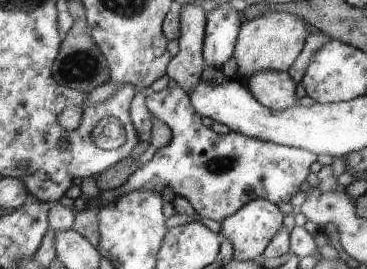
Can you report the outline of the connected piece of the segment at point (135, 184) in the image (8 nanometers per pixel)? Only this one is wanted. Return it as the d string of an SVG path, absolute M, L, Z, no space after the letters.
M178 86L177 88L168 89L164 88L160 92L153 92L148 91L147 97L145 99L145 105L147 109L150 111L151 115L159 117L163 122L166 122L172 129L173 129L173 138L172 141L165 145L163 148L160 148L156 151L155 156L150 160L147 161L142 167L138 168L136 171L132 172L132 175L128 178L128 181L119 188L108 190L108 191L100 191L100 195L97 198L88 199L86 203L86 207L82 210L86 209L95 209L98 210L102 207L102 205L106 205L106 203L116 203L117 199L124 194L133 192L134 190L146 190L149 192L160 192L164 191L164 187L170 189L176 196L181 196L185 198L194 208L195 210L195 217L201 218L210 218L211 220L221 221L223 222L227 217L230 217L233 213L236 213L239 209L242 209L244 205L246 205L249 201L264 198L274 203L288 203L292 201L292 197L300 191L300 185L306 181L306 177L310 175L310 165L318 159L318 155L310 150L305 150L302 148L295 148L292 146L285 146L282 144L277 144L274 142L269 142L266 140L261 140L255 137L248 137L247 135L230 131L227 134L219 134L212 129L212 126L207 127L202 123L202 116L198 111L195 110L193 106L191 97L189 93L182 87Z

